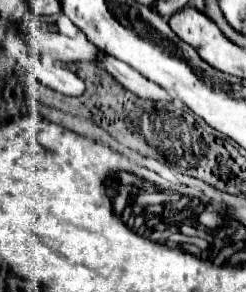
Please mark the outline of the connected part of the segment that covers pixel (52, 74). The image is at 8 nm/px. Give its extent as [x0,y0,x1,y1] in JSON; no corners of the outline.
[29,64,85,96]

